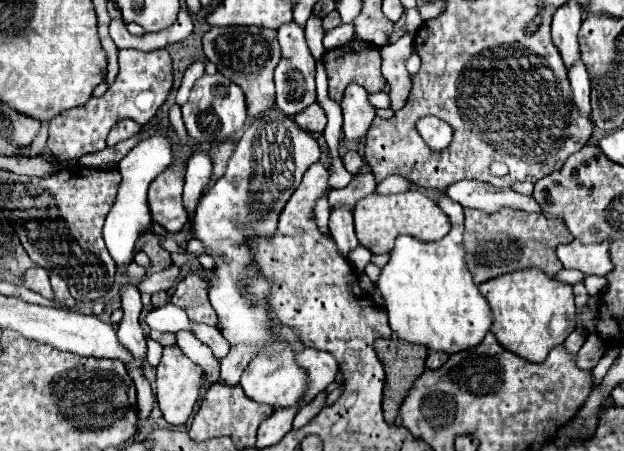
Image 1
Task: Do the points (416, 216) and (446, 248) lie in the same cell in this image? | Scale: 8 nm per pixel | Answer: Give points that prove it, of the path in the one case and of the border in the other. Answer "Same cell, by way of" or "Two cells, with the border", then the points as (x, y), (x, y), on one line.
Two cells, with the border (393, 249), (395, 241), (401, 235), (413, 236), (418, 240), (422, 240), (422, 242), (435, 242), (450, 233), (450, 219), (439, 207), (438, 203)

